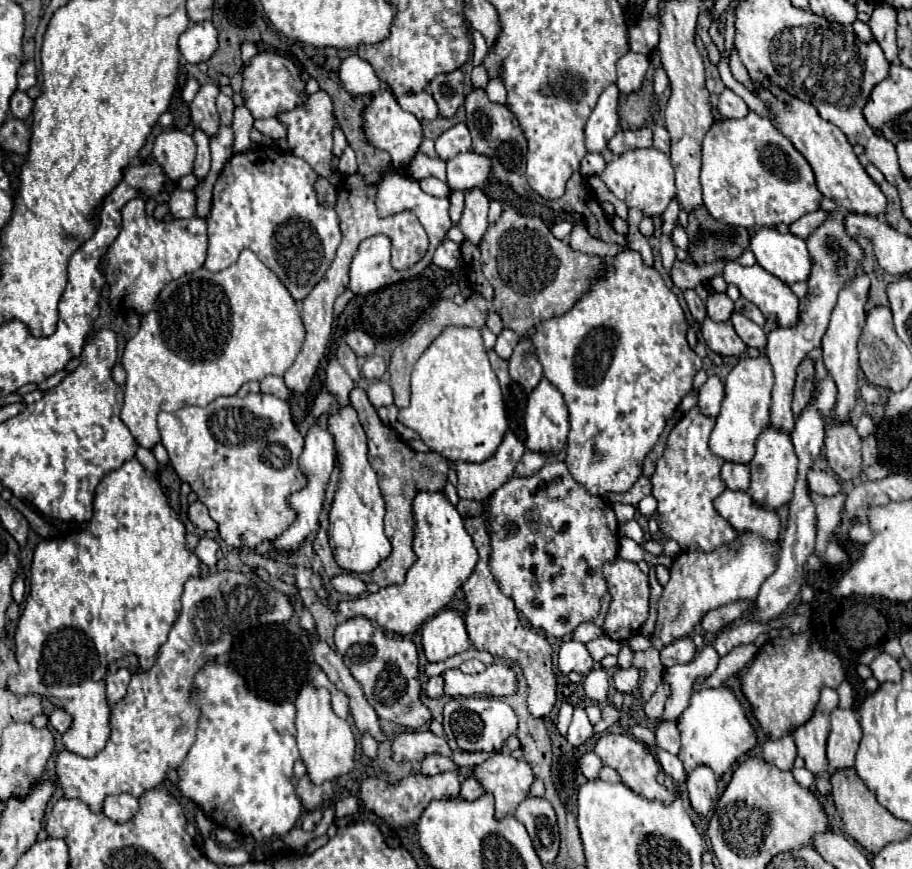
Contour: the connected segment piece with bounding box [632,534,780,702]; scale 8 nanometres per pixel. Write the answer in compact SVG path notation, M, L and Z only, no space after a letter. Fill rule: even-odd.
M744 534L730 544L722 544L712 552L682 552L672 568L670 582L664 586L662 596L658 600L658 618L656 628L650 638L650 650L638 652L632 658L632 666L640 670L642 680L638 684L638 698L648 700L656 686L662 684L664 666L660 662L660 650L674 640L690 636L694 626L716 608L722 608L730 602L738 600L756 600L762 582L776 570L780 552L780 542L764 542L756 534Z

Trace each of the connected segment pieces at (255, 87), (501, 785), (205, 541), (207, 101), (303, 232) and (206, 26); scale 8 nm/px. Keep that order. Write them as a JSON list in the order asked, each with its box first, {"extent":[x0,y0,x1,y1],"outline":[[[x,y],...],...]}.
[{"extent":[242,52,306,118],"outline":[[[260,52],[258,56],[252,58],[250,66],[244,68],[242,76],[244,76],[242,86],[244,106],[250,110],[254,118],[270,118],[276,112],[294,108],[296,104],[300,104],[300,100],[306,100],[300,70],[292,58],[279,52]]]},{"extent":[470,752,534,818],"outline":[[[496,752],[486,762],[470,770],[484,792],[496,800],[496,818],[514,814],[518,804],[528,796],[534,782],[534,772],[526,760],[516,760],[506,752]]]},{"extent":[194,538,222,568],"outline":[[[200,538],[200,542],[198,542],[194,552],[202,560],[202,564],[206,564],[208,568],[214,568],[216,562],[222,558],[220,546],[214,540],[210,540],[210,538]]]},{"extent":[190,84,220,138],"outline":[[[204,84],[196,98],[190,104],[190,118],[194,122],[194,126],[202,132],[206,132],[210,138],[216,136],[218,128],[220,128],[220,118],[216,112],[216,96],[218,96],[218,86],[216,84]]]},{"extent":[204,148,340,302],"outline":[[[258,148],[244,154],[234,154],[226,166],[222,168],[216,184],[214,184],[214,198],[212,210],[206,218],[208,224],[208,256],[204,268],[210,272],[220,272],[236,262],[238,254],[244,248],[250,248],[286,286],[290,296],[300,302],[304,300],[310,290],[324,278],[326,270],[330,268],[336,248],[340,244],[340,226],[334,208],[324,208],[318,204],[314,192],[314,180],[318,178],[312,172],[310,164],[288,154],[280,152],[278,148]]]},{"extent":[180,22,218,64],"outline":[[[200,22],[192,24],[182,36],[180,36],[180,52],[190,64],[206,62],[214,50],[218,48],[218,32],[212,22]]]}]

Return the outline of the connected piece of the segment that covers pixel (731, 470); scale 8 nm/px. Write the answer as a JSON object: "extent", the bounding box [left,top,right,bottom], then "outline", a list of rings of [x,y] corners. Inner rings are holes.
{"extent":[720,462,750,492],"outline":[[[726,462],[720,470],[720,478],[724,480],[728,490],[742,490],[746,492],[750,486],[750,468],[748,464],[732,464]]]}

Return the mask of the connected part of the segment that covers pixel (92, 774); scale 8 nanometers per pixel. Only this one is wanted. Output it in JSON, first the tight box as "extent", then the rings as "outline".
{"extent":[56,572,292,812],"outline":[[[214,572],[210,576],[190,578],[184,586],[182,594],[182,612],[178,622],[172,626],[168,640],[162,644],[160,654],[152,670],[136,672],[130,680],[128,694],[120,704],[112,708],[110,714],[110,738],[106,748],[96,754],[92,760],[78,760],[76,754],[62,750],[56,754],[56,784],[62,788],[64,798],[76,798],[88,804],[92,812],[102,812],[104,798],[110,794],[128,792],[134,798],[140,798],[146,790],[162,784],[170,768],[178,770],[184,762],[190,746],[196,738],[200,708],[192,704],[192,690],[194,690],[194,676],[202,670],[202,664],[216,660],[218,656],[226,654],[232,648],[234,632],[248,630],[252,624],[280,624],[290,620],[292,616],[292,598],[274,590],[270,584],[264,588],[264,580],[256,574],[240,574],[240,572]]]}

